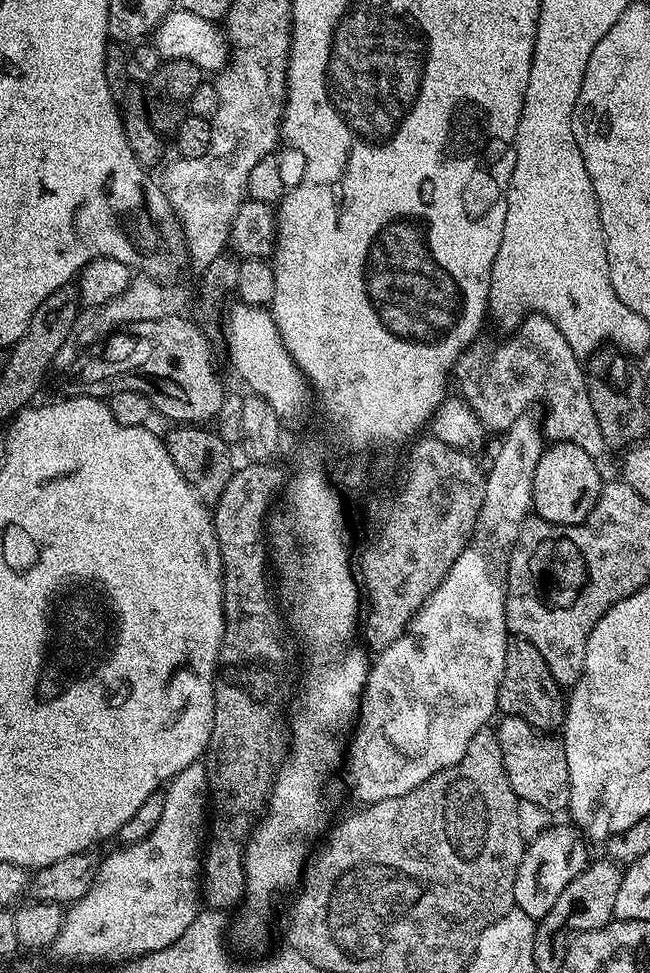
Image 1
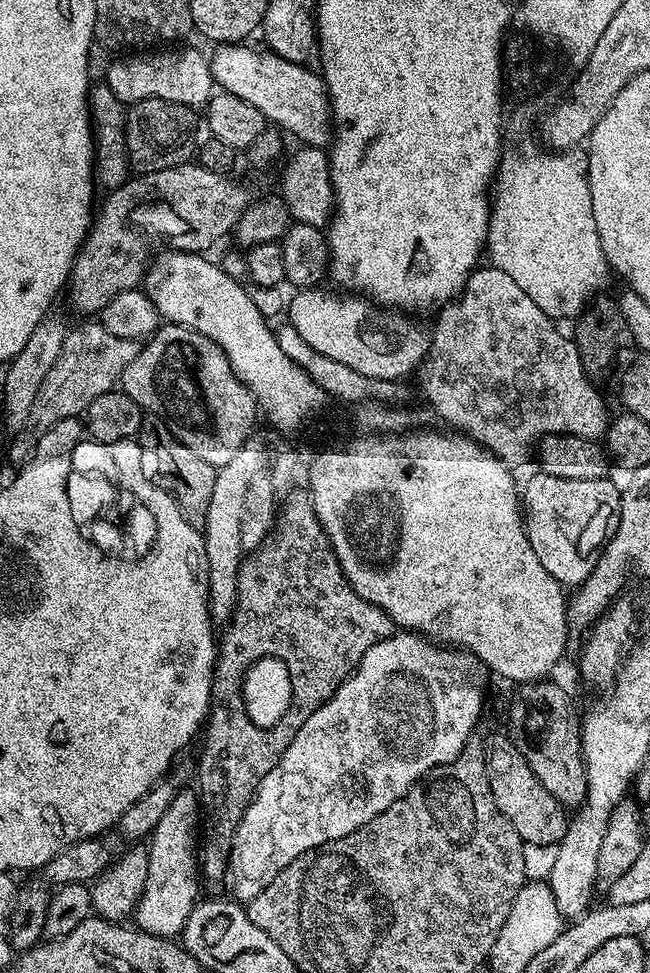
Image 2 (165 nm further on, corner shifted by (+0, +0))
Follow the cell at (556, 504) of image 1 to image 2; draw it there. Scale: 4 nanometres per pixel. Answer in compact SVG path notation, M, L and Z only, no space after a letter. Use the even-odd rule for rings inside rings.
M537 471L536 476L532 476L528 480L528 485L523 485L522 488L522 523L524 526L524 533L528 535L530 546L534 546L534 554L538 554L538 562L542 562L542 566L546 566L546 570L554 577L562 586L579 586L583 584L584 579L588 577L594 570L594 566L600 557L600 551L608 543L610 535L609 529L604 528L588 528L591 524L600 524L603 520L608 522L615 521L620 510L620 498L622 495L621 489L616 489L616 484L612 478L605 478L603 480L583 480L582 478L556 478L554 474L546 474L545 472Z

